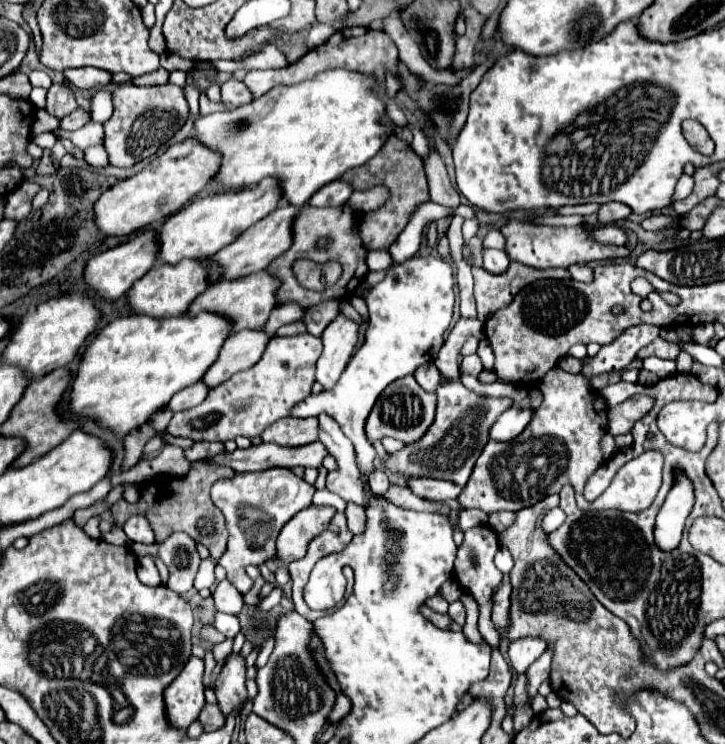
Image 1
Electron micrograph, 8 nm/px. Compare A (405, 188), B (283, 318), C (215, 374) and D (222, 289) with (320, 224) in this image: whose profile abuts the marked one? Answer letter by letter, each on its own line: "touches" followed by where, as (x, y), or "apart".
A: touches (360, 235)
B: touches (294, 301)
C: apart
D: touches (279, 286)

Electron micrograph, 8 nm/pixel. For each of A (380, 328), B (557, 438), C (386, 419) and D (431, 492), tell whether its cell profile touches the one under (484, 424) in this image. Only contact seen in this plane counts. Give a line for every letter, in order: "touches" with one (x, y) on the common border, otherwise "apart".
A: touches (441, 346)
B: touches (475, 462)
C: touches (430, 425)
D: touches (436, 478)

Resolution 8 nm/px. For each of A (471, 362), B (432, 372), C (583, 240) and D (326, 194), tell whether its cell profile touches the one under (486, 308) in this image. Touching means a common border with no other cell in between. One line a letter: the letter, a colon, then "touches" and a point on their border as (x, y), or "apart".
A: apart
B: apart
C: touches (537, 268)
D: apart

